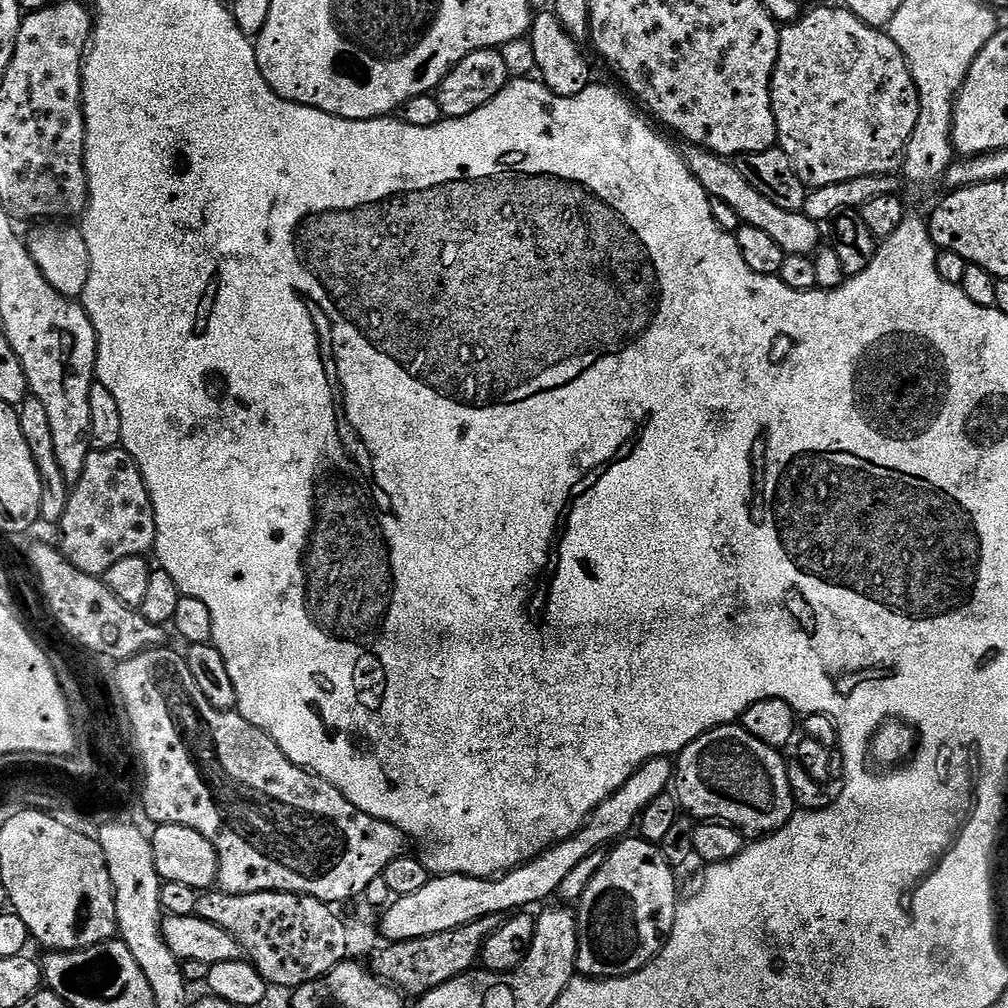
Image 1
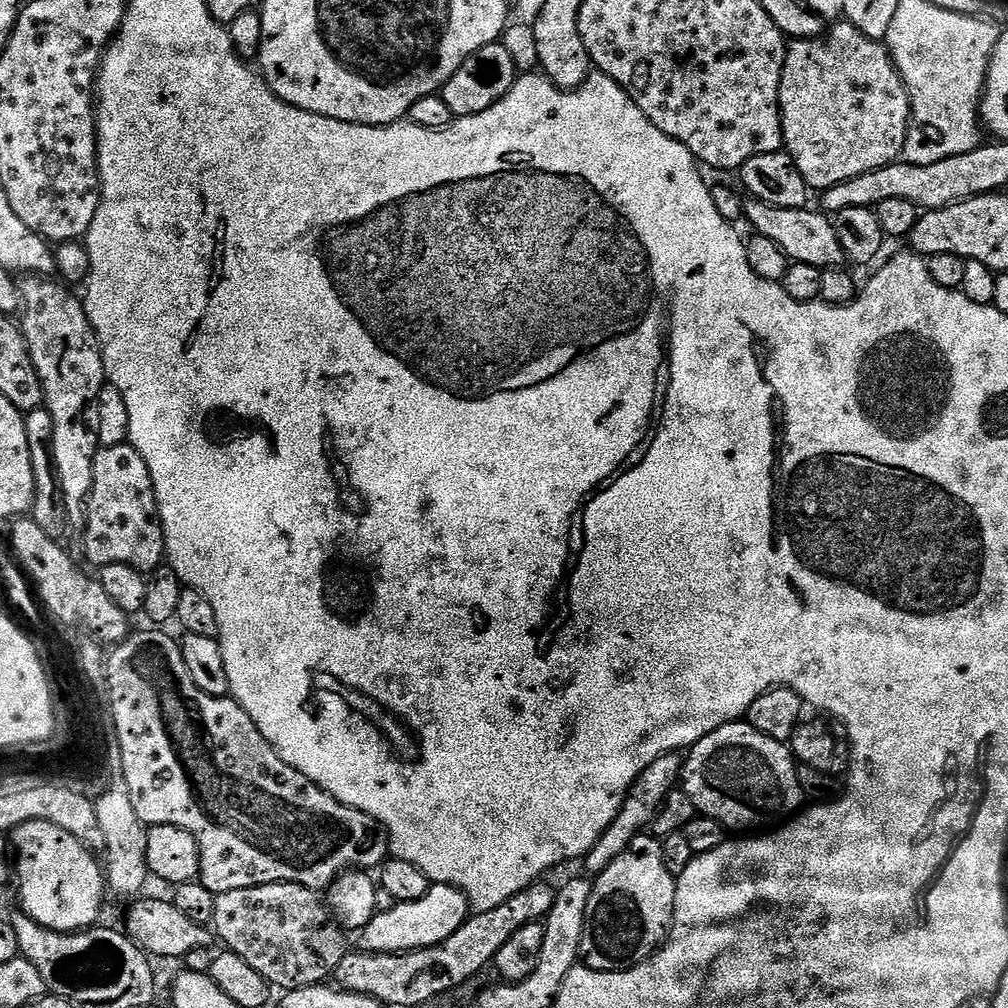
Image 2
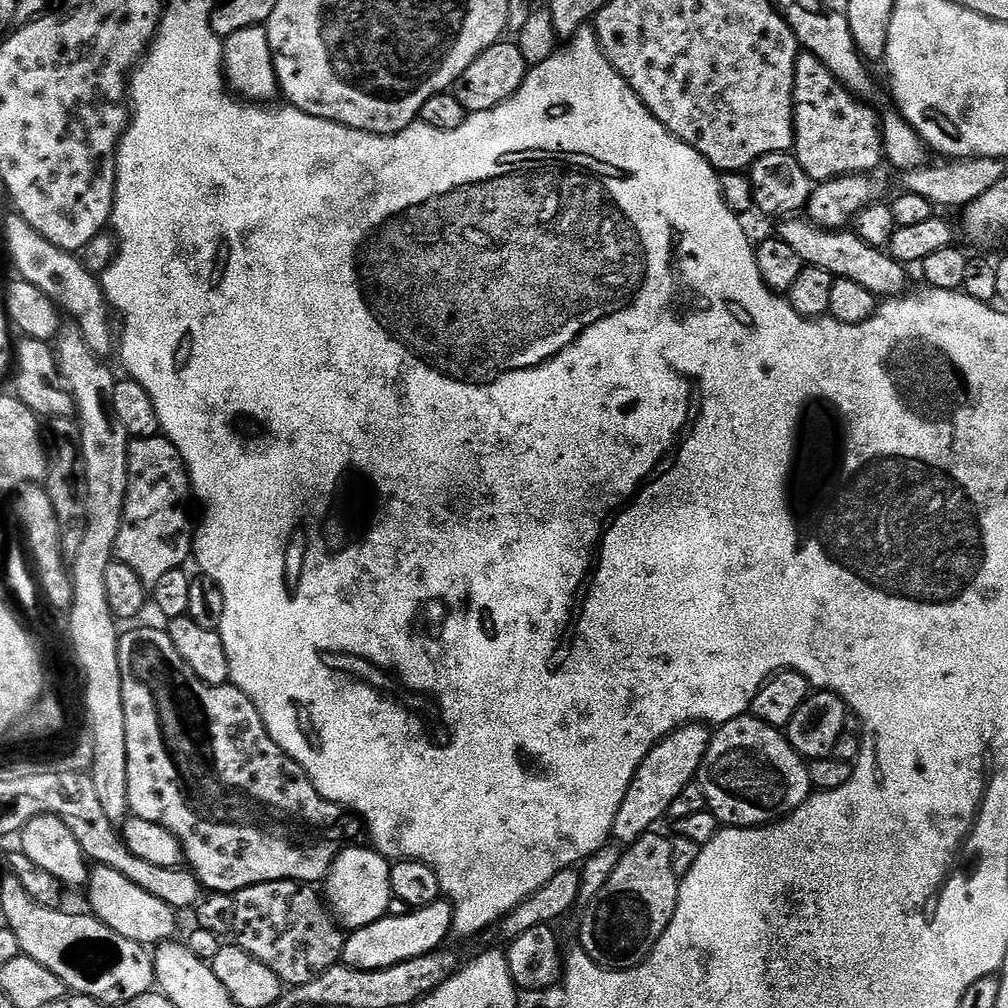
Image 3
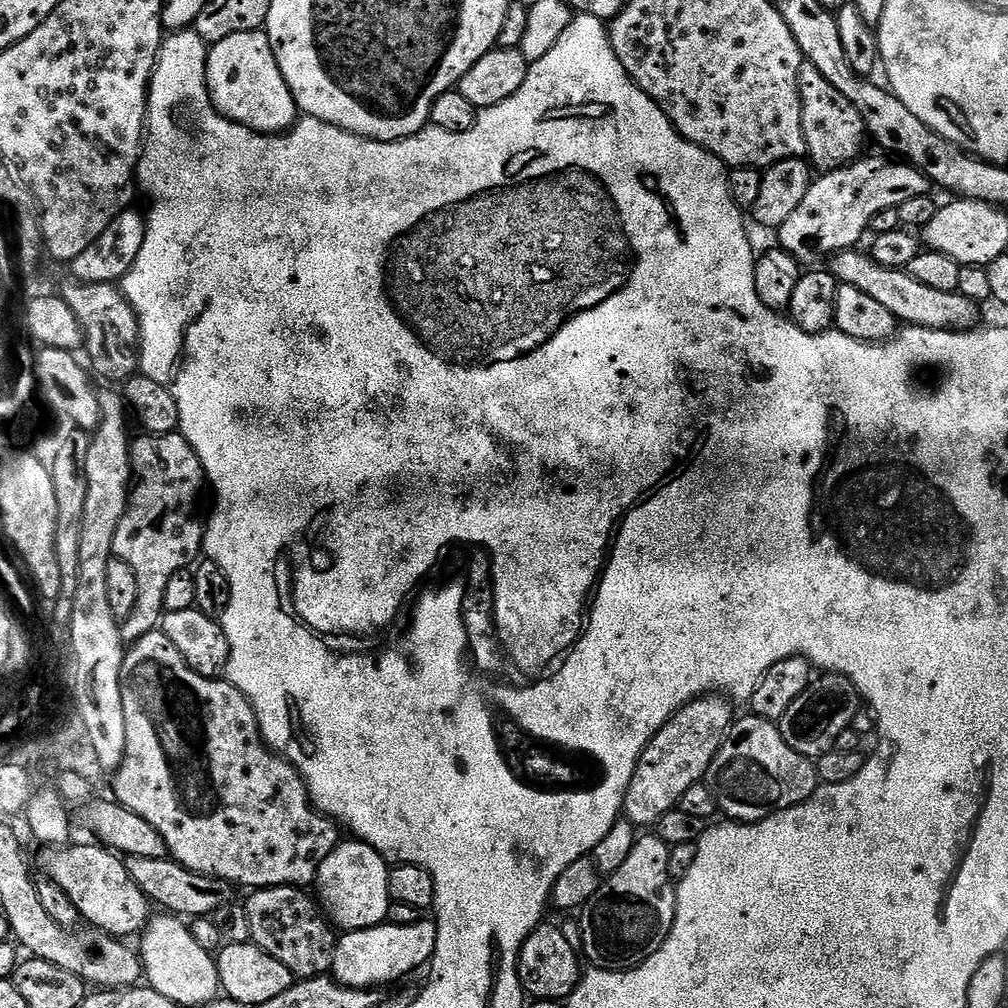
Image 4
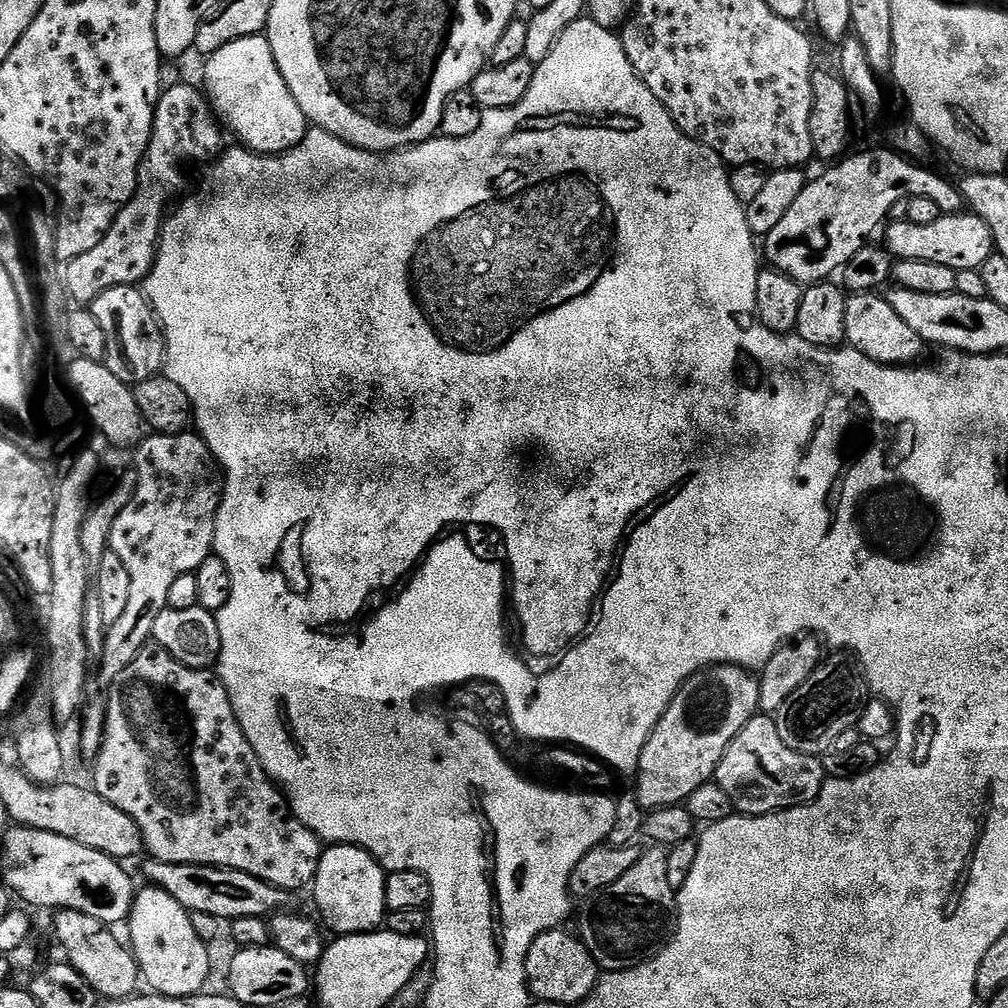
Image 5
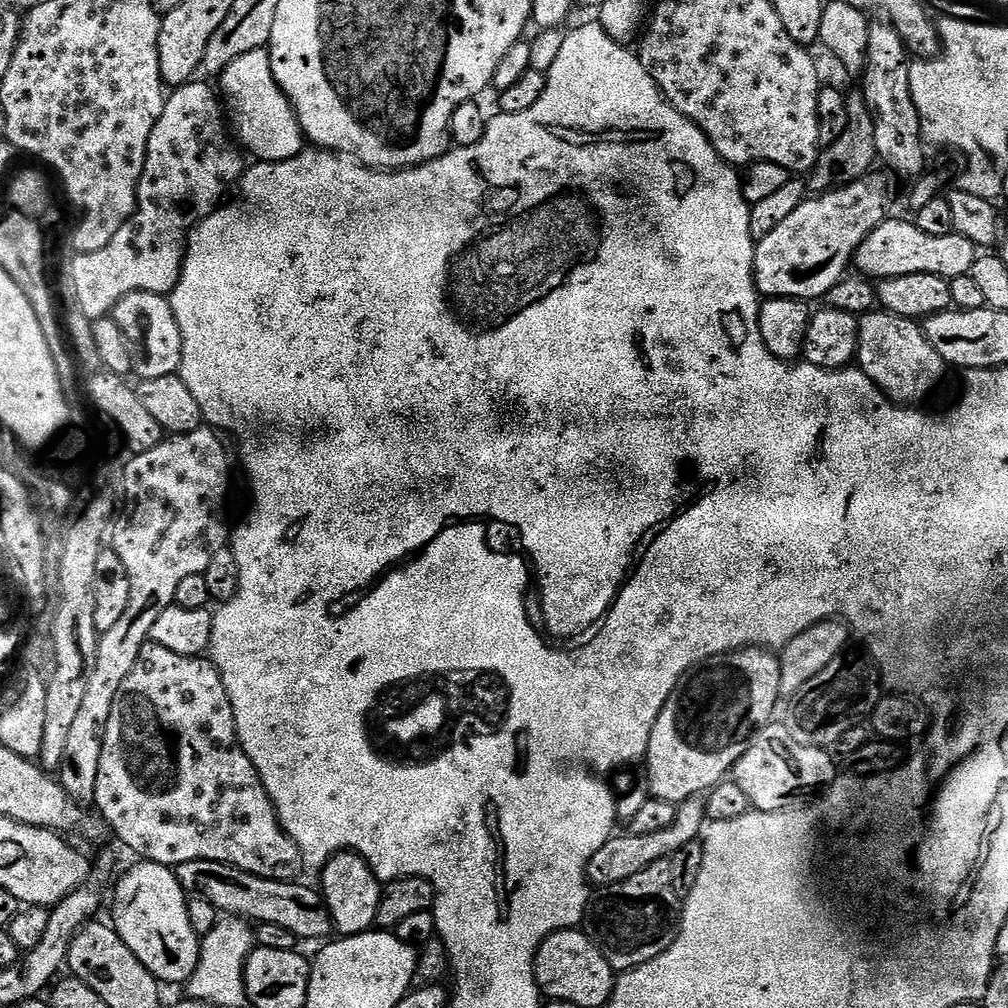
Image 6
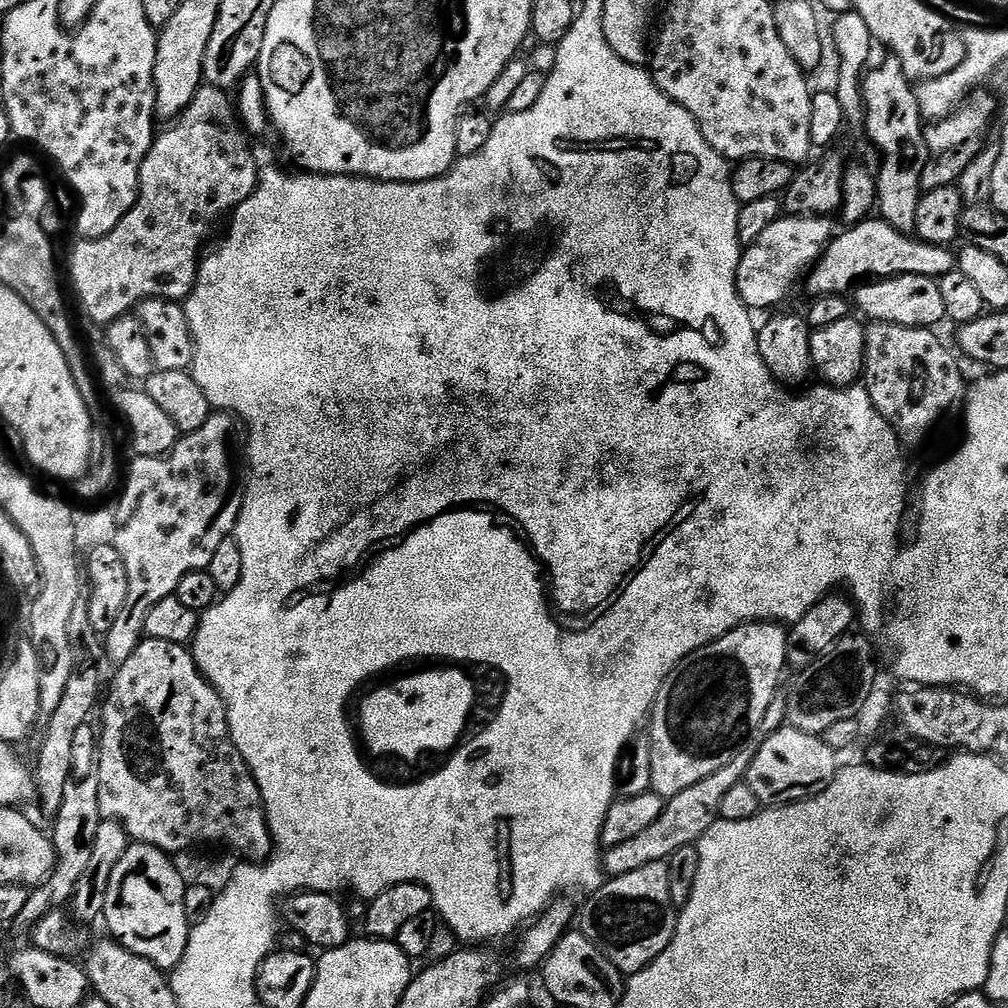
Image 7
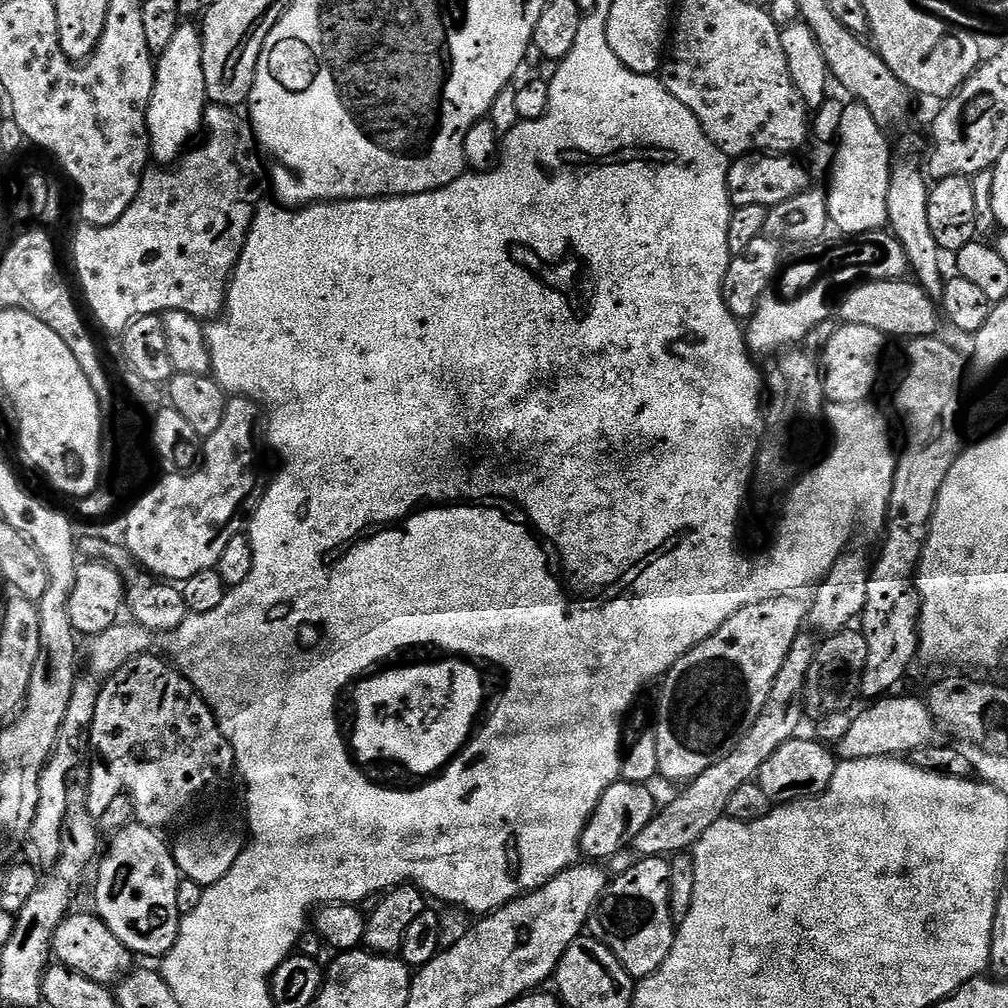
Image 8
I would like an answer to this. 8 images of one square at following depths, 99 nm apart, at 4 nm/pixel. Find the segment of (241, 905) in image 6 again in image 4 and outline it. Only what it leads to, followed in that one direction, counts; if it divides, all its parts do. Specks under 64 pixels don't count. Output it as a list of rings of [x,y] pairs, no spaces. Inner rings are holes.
[[[126,856],[123,857],[123,861],[130,878],[134,878],[138,890],[142,890],[142,894],[148,897],[153,905],[161,904],[164,907],[161,909],[167,910],[177,918],[211,917],[220,907],[233,903],[233,885],[213,876],[192,872],[171,858],[159,860]]]

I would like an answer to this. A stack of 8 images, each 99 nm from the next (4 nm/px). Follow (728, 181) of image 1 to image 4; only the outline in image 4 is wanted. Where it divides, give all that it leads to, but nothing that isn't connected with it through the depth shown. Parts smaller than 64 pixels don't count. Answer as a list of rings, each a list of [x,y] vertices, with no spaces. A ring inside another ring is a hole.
[[[849,250],[837,252],[830,260],[830,271],[840,284],[849,284],[862,294],[870,294],[879,304],[886,306],[890,314],[896,316],[901,325],[914,328],[929,328],[943,332],[970,332],[977,327],[976,320],[982,312],[981,305],[975,304],[970,298],[961,296],[959,292],[943,292],[930,286],[922,286],[907,271],[898,268],[880,268],[878,262],[872,260],[867,251]]]

